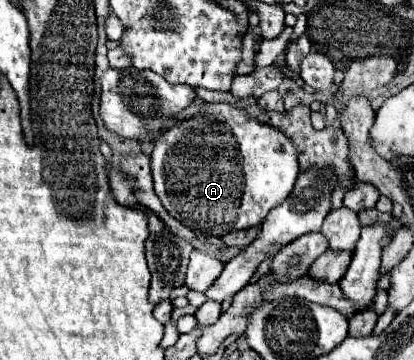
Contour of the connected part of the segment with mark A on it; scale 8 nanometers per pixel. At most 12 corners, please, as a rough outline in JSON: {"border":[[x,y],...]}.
{"border":[[228,103],[154,145],[154,191],[198,235],[260,225],[298,151]]}

